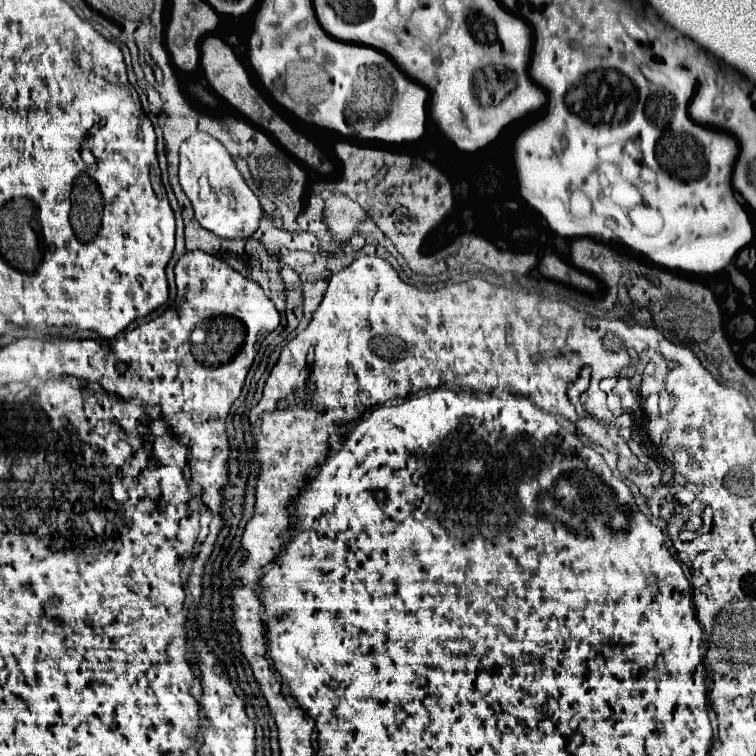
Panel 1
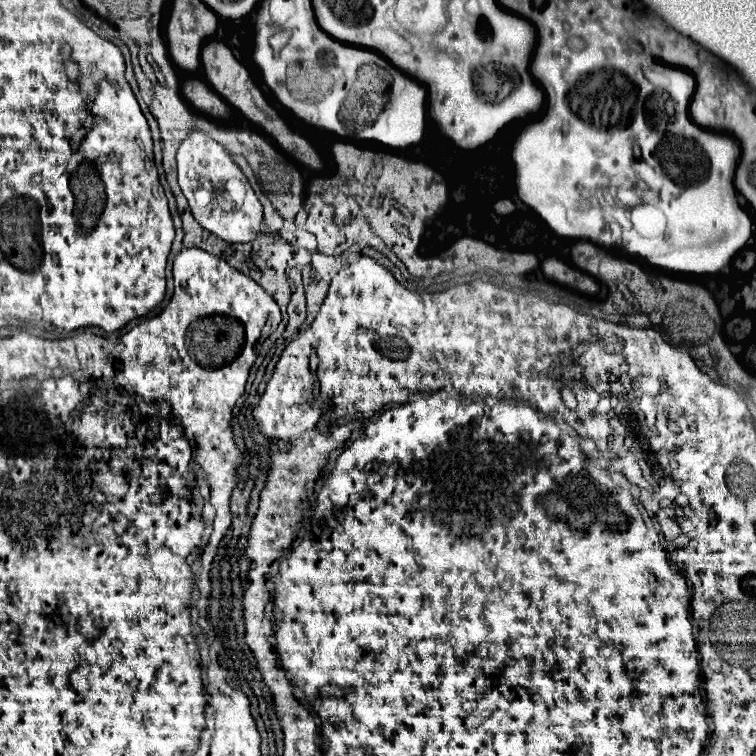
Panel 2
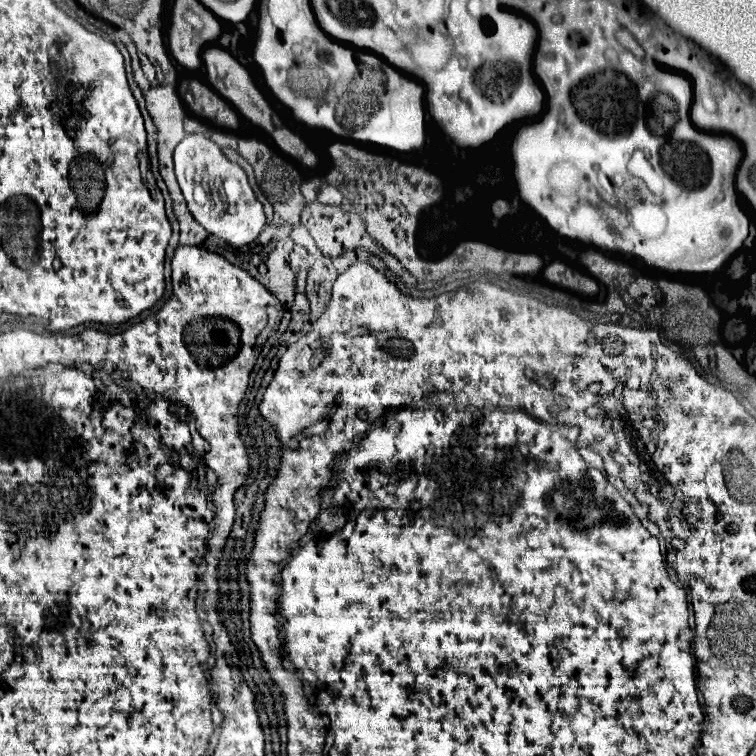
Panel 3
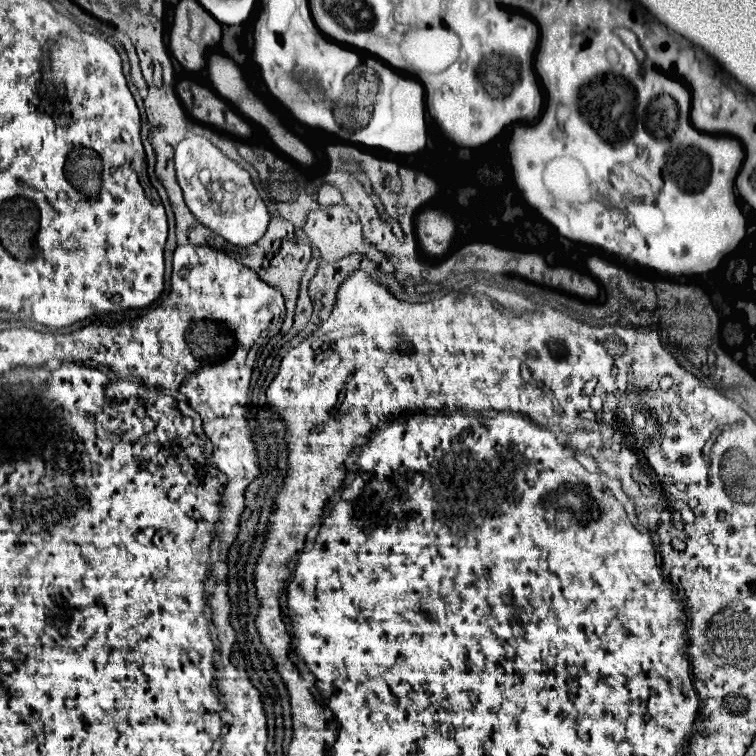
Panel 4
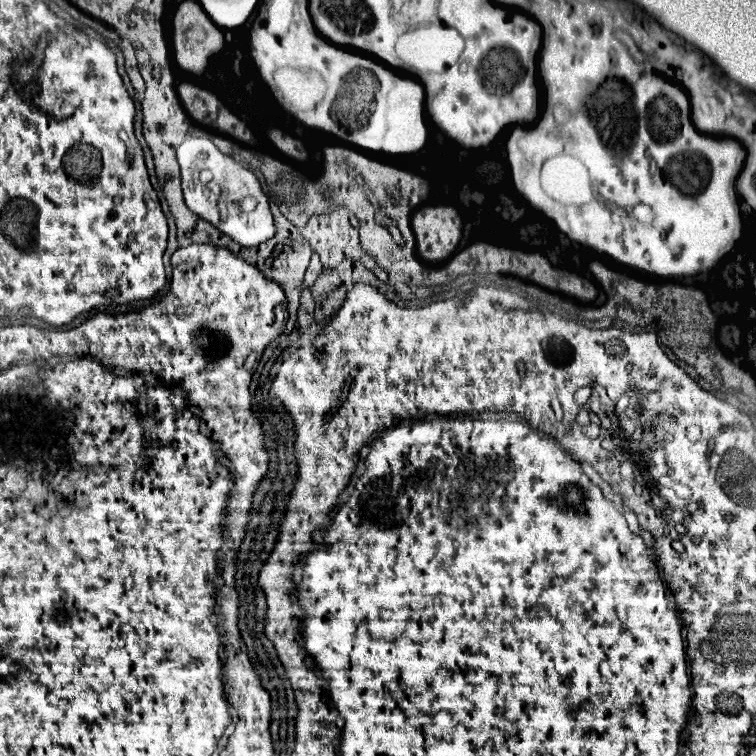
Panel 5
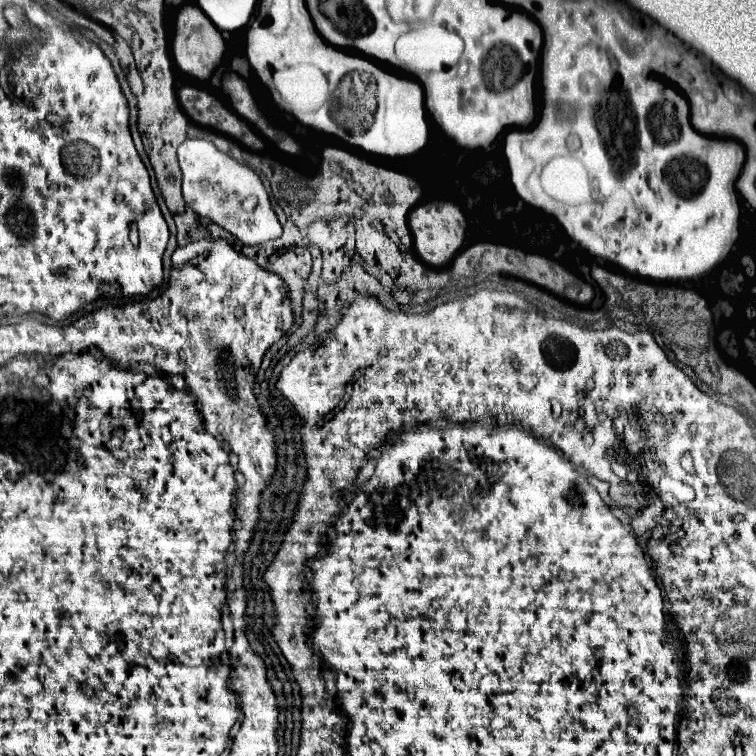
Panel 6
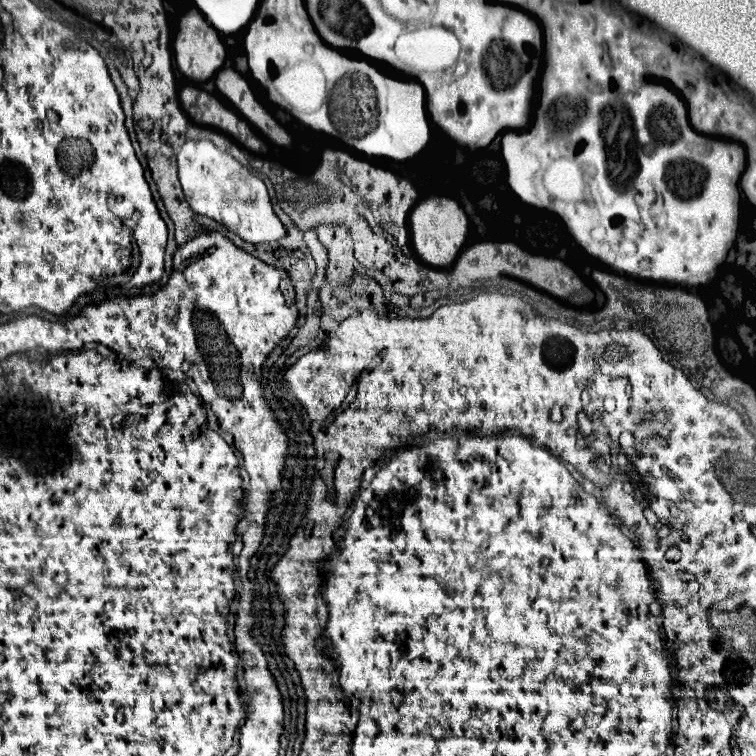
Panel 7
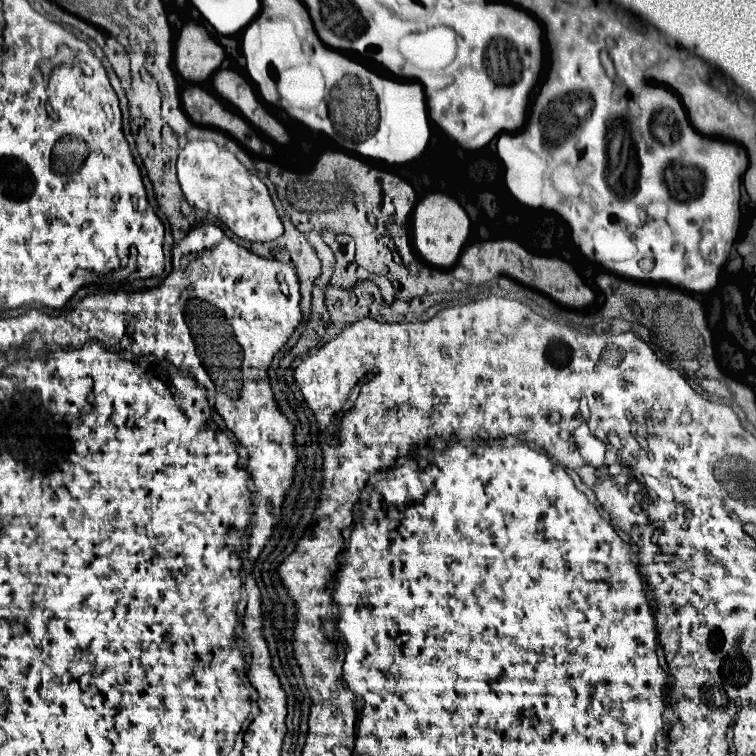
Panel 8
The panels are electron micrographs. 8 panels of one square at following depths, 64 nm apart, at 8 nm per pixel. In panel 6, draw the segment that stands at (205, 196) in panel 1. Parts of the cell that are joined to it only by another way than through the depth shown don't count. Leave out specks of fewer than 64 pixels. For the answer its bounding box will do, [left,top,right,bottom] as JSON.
[178,138,282,246]

